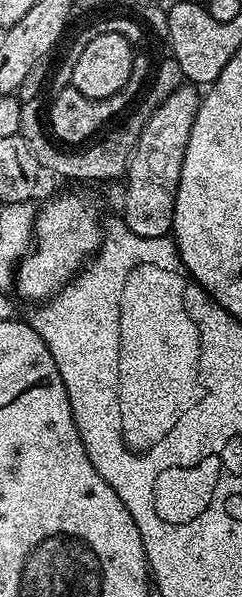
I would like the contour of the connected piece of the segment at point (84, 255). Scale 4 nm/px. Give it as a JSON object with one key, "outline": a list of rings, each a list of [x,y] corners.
{"outline":[[[62,193],[46,210],[37,214],[34,223],[36,244],[27,252],[20,262],[20,277],[22,273],[22,289],[30,297],[49,299],[61,291],[68,282],[78,276],[80,270],[98,252],[104,240],[104,224],[98,205],[86,193]]]}

